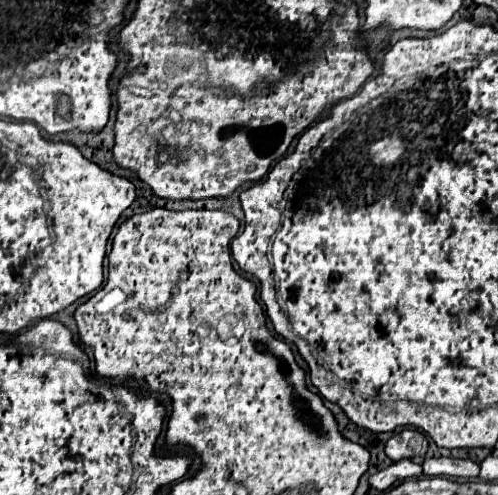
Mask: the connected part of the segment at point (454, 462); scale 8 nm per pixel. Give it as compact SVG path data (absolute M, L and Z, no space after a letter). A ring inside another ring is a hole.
M437 457L423 461L423 473L429 477L459 477L459 479L475 479L479 475L479 465L471 459L453 459L453 457Z

